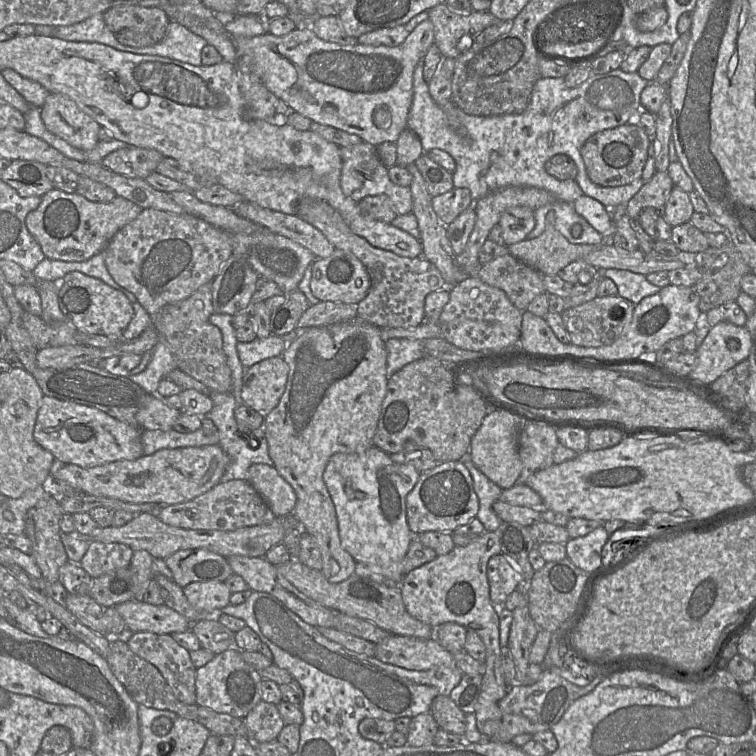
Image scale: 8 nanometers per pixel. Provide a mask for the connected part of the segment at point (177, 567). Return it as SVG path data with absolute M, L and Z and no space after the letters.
M206 549L179 550L164 560L181 587L192 582L225 582L234 574L226 557Z

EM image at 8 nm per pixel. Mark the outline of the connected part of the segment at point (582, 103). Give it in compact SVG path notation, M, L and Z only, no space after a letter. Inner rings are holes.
M423 58L418 62L413 74L413 99L407 127L416 133L421 141L423 152L432 149L447 152L455 161L453 186L467 188L473 201L508 186L529 186L544 189L554 195L557 201L573 203L583 194L602 203L606 208L625 205L645 184L642 178L616 187L602 187L589 178L580 153L582 145L595 133L624 125L634 120L642 110L640 95L649 82L638 72L626 73L618 68L605 74L593 73L585 82L575 88L566 85L563 77L539 78L534 84L527 108L520 114L497 116L475 116L465 113L451 99L443 106L437 105L430 96L428 83L424 79ZM556 154L571 157L577 166L575 180L560 180L548 174L545 163Z

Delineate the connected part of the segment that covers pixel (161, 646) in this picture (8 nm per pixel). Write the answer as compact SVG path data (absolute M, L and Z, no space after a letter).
M136 632L127 641L130 650L154 665L167 681L175 697L187 705L196 704L196 670L190 652L180 646L170 634Z

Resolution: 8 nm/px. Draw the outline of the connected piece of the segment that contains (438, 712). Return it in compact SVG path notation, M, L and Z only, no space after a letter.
M436 696L431 703L429 712L440 729L457 736L463 736L465 733L467 727L466 713L449 696Z

